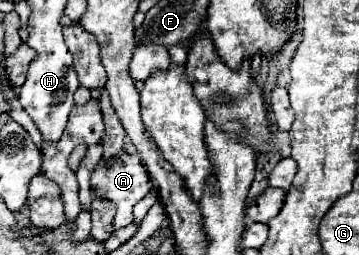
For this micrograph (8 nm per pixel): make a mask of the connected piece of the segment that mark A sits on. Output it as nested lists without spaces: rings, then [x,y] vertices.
[[[121,149],[117,153],[117,157],[113,157],[111,161],[103,161],[103,159],[99,161],[95,171],[91,173],[91,189],[93,189],[95,197],[113,201],[117,205],[117,213],[115,213],[115,221],[113,221],[115,231],[121,227],[127,227],[135,221],[133,207],[135,207],[135,203],[139,203],[149,193],[149,189],[151,189],[149,181],[151,181],[149,171],[145,169],[139,155],[131,155],[125,149]]]

